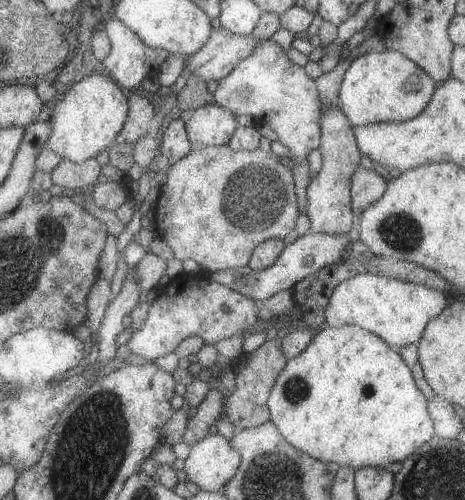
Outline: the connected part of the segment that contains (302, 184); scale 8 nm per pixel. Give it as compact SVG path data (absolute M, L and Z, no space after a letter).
M262 40L260 48L221 81L215 98L219 105L232 110L236 116L250 115L259 127L269 125L278 132L280 142L290 150L295 163L293 172L300 214L309 213L309 188L314 172L308 156L314 150L320 150L323 142L324 102L318 79L310 76L306 67L296 64L276 40Z

